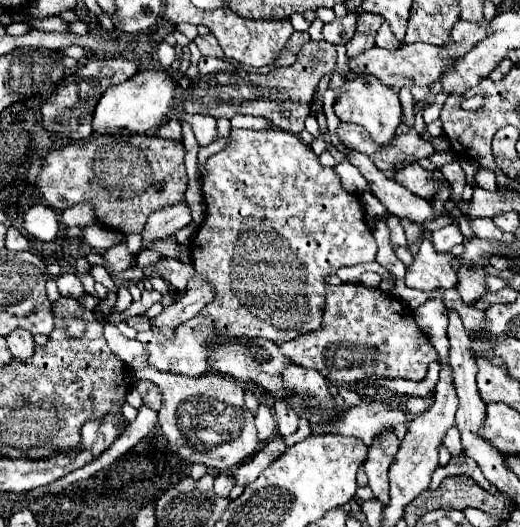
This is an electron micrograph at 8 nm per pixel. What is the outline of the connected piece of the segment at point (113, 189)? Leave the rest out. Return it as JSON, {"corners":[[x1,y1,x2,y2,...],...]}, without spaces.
{"corners":[[97,135,51,151,37,177,37,187,57,211,63,211,61,205,87,201,95,207,101,225,125,235,141,233,149,213,185,199,187,171,183,157,181,141,145,135]]}

